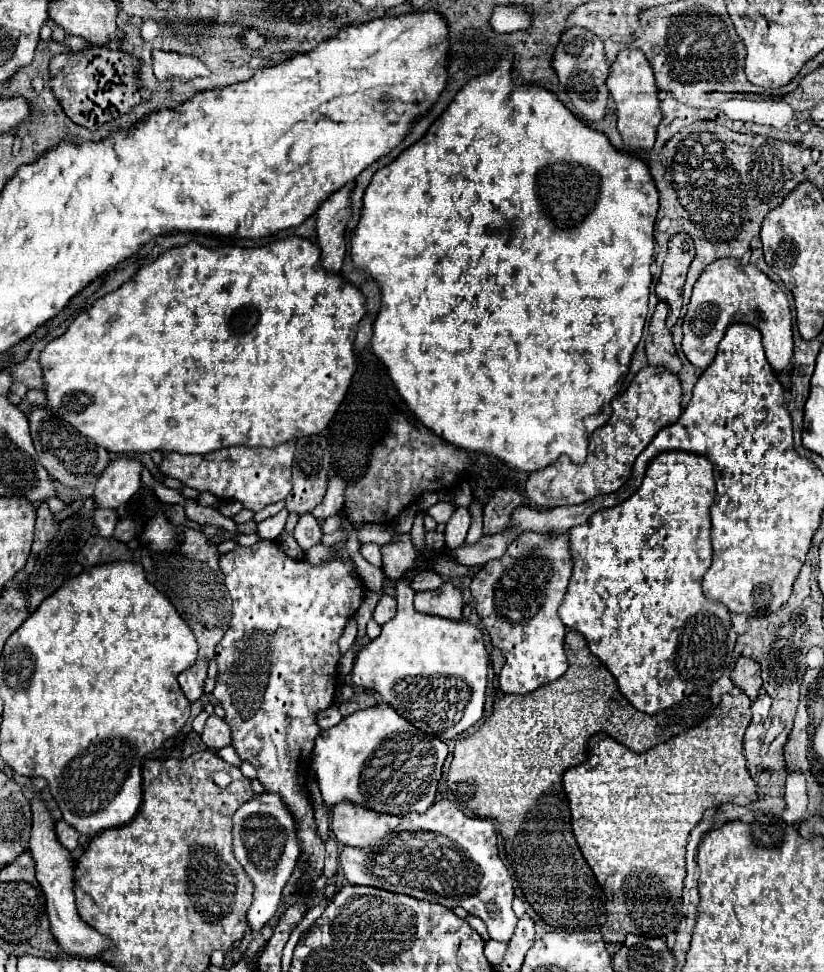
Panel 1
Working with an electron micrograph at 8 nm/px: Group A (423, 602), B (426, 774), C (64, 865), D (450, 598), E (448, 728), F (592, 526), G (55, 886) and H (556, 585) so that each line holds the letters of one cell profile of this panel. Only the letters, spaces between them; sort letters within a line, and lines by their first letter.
A D
B
C G
E
F
H

